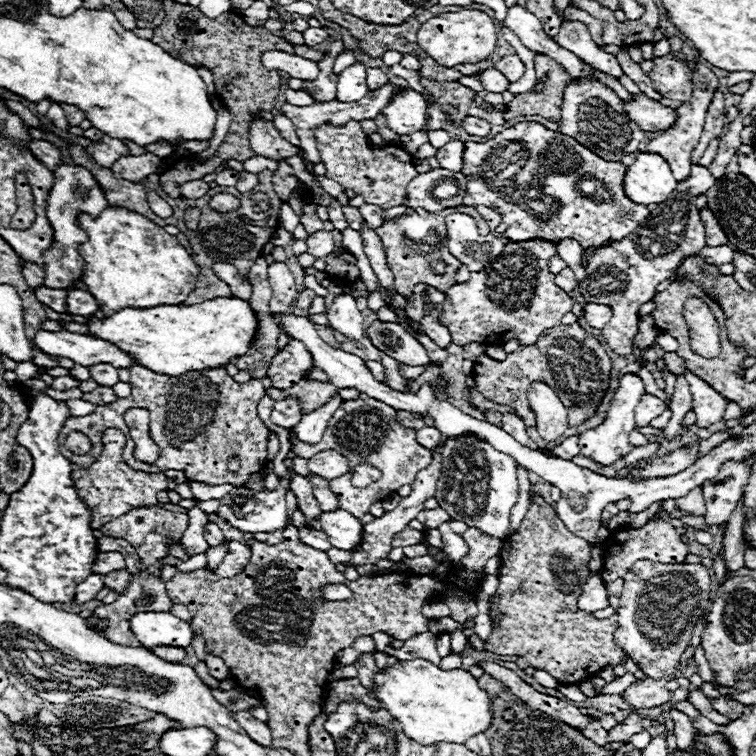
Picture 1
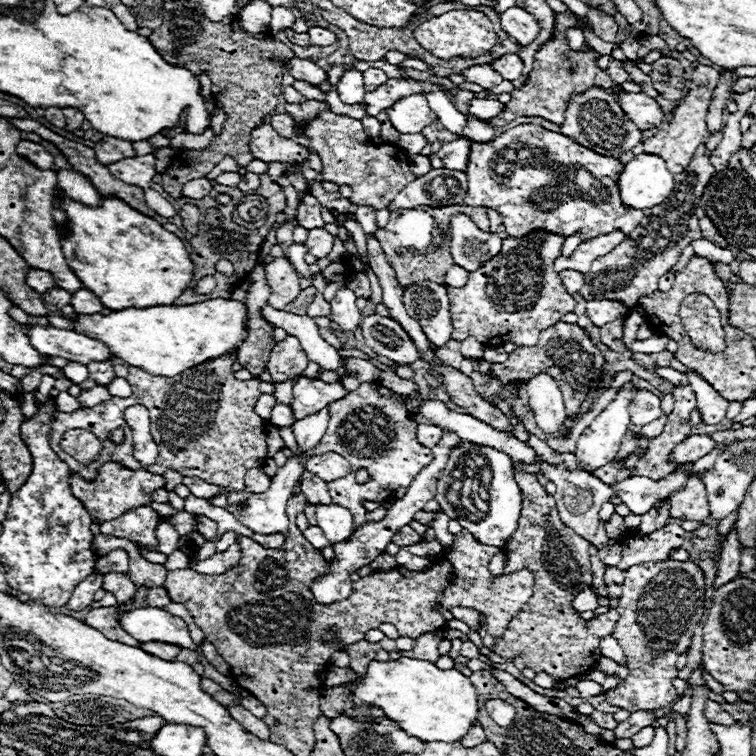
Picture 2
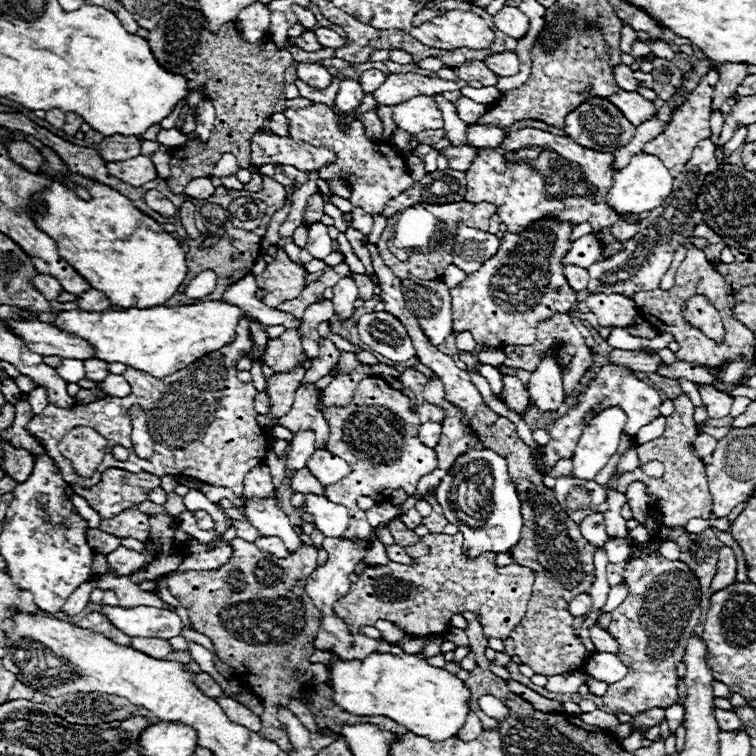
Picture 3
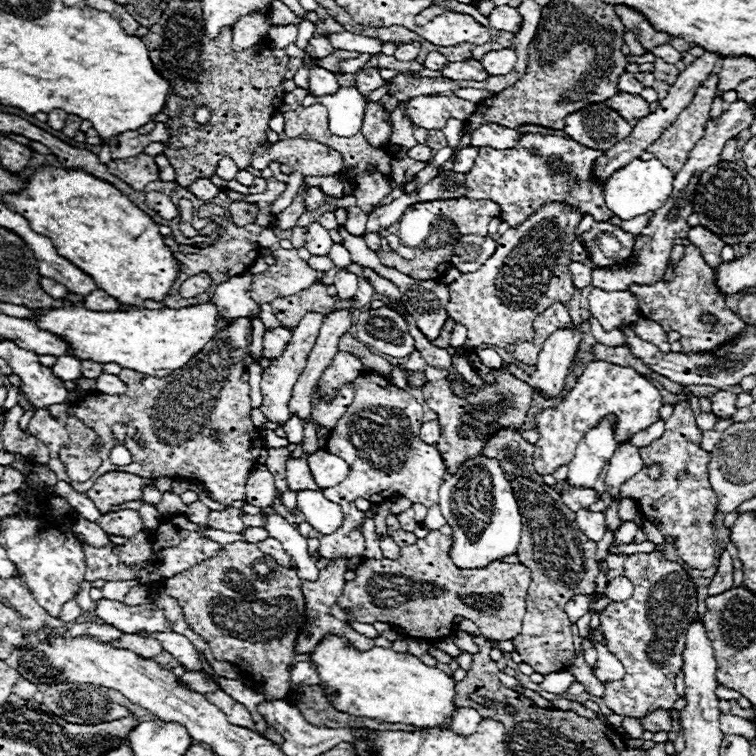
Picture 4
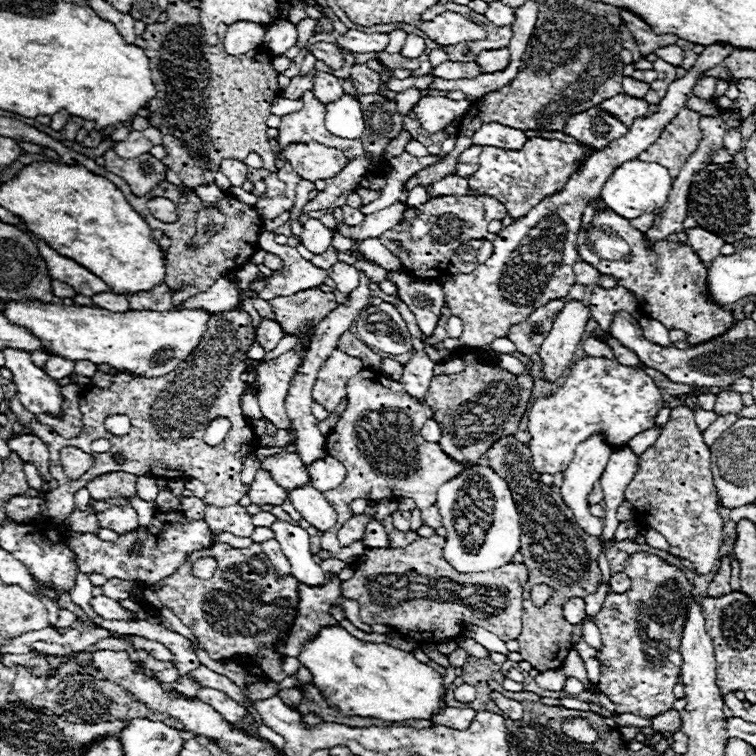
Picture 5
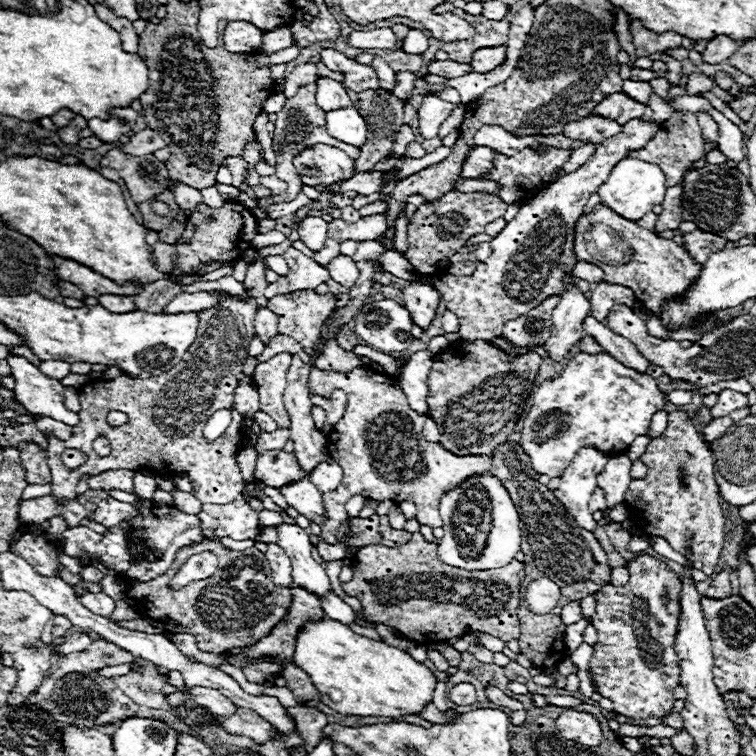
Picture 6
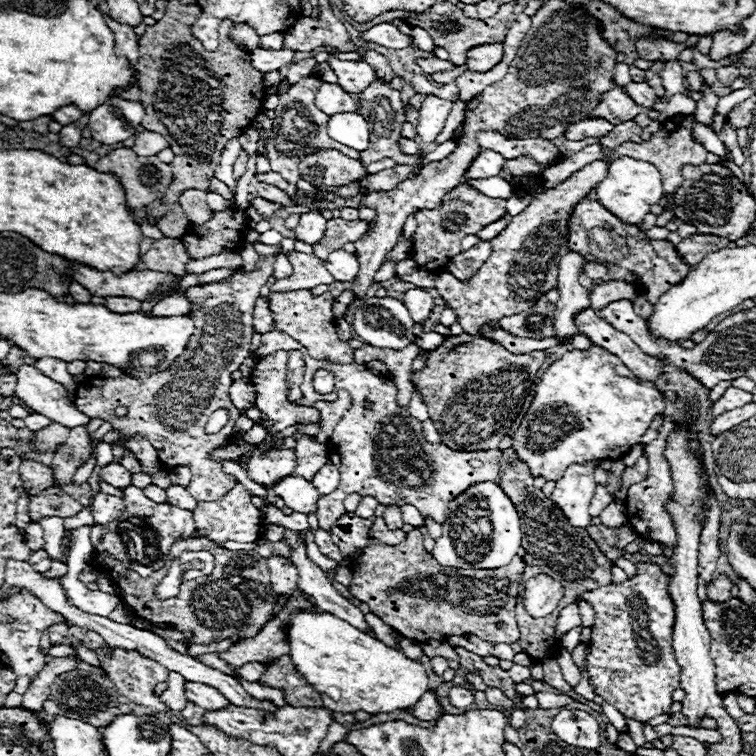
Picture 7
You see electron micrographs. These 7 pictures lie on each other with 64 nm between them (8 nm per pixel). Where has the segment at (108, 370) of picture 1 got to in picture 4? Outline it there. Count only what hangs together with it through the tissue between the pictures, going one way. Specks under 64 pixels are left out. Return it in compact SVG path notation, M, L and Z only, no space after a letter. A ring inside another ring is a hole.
M86 360L82 362L82 376L84 378L98 378L102 374L102 364L94 364L92 360Z

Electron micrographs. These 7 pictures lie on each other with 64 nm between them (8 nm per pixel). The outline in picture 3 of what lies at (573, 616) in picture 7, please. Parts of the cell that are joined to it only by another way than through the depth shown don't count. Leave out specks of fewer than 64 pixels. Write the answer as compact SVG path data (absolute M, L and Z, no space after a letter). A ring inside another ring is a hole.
M580 594L578 598L574 598L570 604L568 604L568 612L572 612L572 616L584 616L592 606L592 600L588 594Z

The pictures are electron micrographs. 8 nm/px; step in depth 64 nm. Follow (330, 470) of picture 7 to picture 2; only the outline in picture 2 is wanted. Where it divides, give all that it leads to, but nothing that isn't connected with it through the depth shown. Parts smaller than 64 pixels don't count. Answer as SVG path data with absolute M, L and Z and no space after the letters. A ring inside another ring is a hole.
M326 452L326 454L312 456L306 462L306 470L316 474L318 478L322 478L324 482L332 482L332 480L338 480L338 478L344 478L346 474L350 474L350 464L336 452Z

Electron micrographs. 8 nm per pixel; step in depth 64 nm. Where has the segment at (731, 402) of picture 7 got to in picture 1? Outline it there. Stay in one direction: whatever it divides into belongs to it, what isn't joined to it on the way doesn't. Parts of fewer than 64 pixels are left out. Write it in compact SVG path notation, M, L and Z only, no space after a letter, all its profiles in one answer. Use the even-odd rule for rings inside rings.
M684 368L684 378L688 380L690 390L692 390L692 398L694 398L692 410L696 412L696 426L708 428L716 422L722 422L728 400L720 396L714 388L710 388L702 378L698 378L688 368Z

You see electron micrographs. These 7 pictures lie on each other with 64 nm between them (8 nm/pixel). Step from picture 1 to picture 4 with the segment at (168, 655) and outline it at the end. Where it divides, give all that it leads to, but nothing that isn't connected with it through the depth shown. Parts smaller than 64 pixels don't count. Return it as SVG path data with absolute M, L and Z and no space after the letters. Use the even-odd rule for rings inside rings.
M122 634L122 638L118 642L110 642L116 648L126 648L132 650L134 654L142 656L142 658L154 658L162 652L160 642L152 640L152 638L142 638L138 634Z

